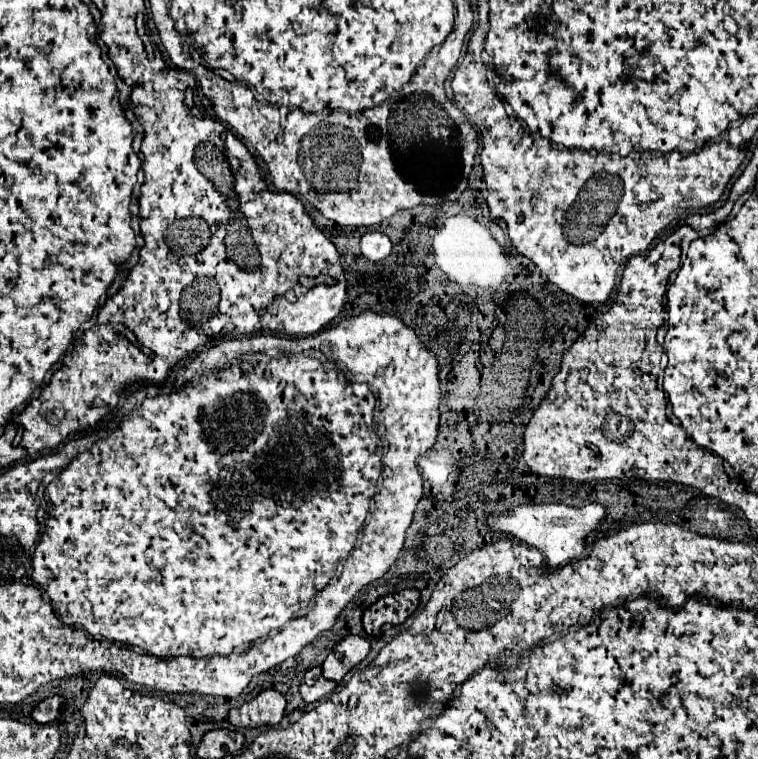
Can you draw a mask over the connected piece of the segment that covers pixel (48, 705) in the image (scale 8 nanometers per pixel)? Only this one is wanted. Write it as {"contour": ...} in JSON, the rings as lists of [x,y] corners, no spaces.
{"contour":[[[52,696],[52,698],[46,698],[44,702],[40,702],[34,712],[32,712],[32,718],[40,724],[48,724],[52,720],[56,720],[60,716],[60,708],[62,708],[62,700],[60,696]]]}

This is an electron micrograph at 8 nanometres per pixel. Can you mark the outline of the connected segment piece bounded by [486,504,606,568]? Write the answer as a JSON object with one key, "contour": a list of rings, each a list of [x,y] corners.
{"contour":[[[528,504],[516,506],[512,512],[500,516],[488,516],[486,524],[492,530],[510,532],[518,540],[526,542],[532,548],[538,548],[550,568],[560,568],[576,558],[586,556],[586,536],[598,528],[600,520],[606,516],[604,506],[588,504],[584,508],[570,508],[564,504]]]}

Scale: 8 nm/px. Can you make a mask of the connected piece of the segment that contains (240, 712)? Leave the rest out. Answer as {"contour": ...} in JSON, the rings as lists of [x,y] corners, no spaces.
{"contour":[[[276,690],[260,692],[252,702],[232,708],[228,720],[236,728],[260,728],[260,726],[276,726],[284,716],[284,696]]]}

